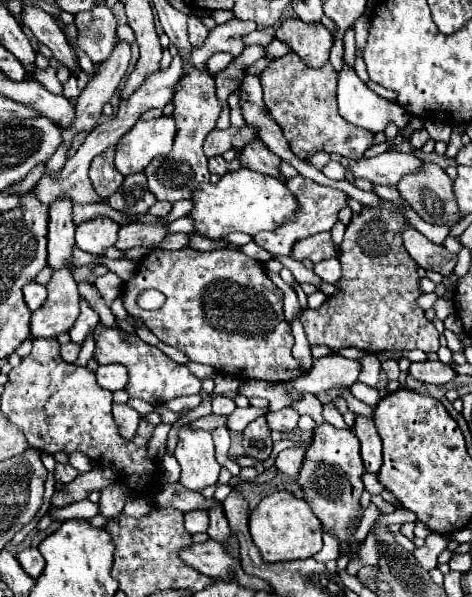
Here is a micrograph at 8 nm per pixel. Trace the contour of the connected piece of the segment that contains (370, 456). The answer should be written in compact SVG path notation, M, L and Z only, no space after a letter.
M357 416L353 432L361 442L361 456L363 456L365 470L377 474L377 470L381 468L383 456L381 456L381 438L377 436L377 430L375 430L371 418Z

